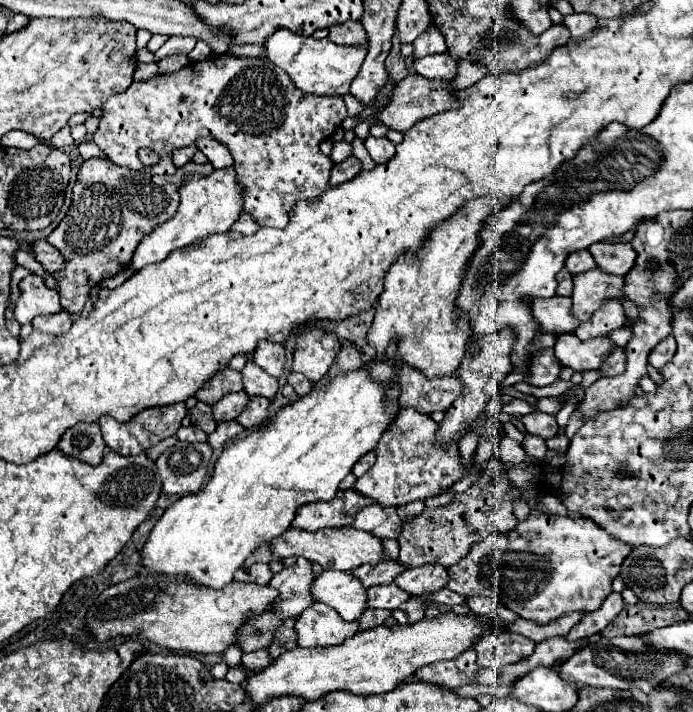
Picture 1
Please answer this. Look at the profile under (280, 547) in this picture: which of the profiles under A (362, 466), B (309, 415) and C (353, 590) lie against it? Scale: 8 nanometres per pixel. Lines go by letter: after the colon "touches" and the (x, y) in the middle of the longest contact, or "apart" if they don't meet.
A: apart
B: touches (279, 535)
C: touches (336, 570)

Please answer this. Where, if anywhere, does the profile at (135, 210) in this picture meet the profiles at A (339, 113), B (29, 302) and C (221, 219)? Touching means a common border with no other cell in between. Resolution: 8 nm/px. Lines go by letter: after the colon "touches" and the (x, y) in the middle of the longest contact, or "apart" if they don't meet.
A: touches (139, 170)
B: touches (60, 301)
C: touches (173, 216)

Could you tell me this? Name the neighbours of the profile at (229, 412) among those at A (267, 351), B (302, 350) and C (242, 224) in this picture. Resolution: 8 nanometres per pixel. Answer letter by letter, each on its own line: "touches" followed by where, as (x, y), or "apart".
A: apart
B: apart
C: apart

